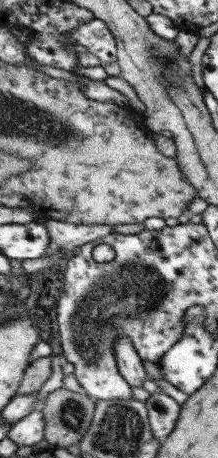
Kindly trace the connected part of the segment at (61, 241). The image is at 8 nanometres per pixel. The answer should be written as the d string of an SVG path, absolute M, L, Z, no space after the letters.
M49 216L46 224L51 235L51 242L43 258L56 253L56 251L64 251L68 257L83 245L96 241L101 237L105 238L115 232L113 225L75 224L50 218Z

